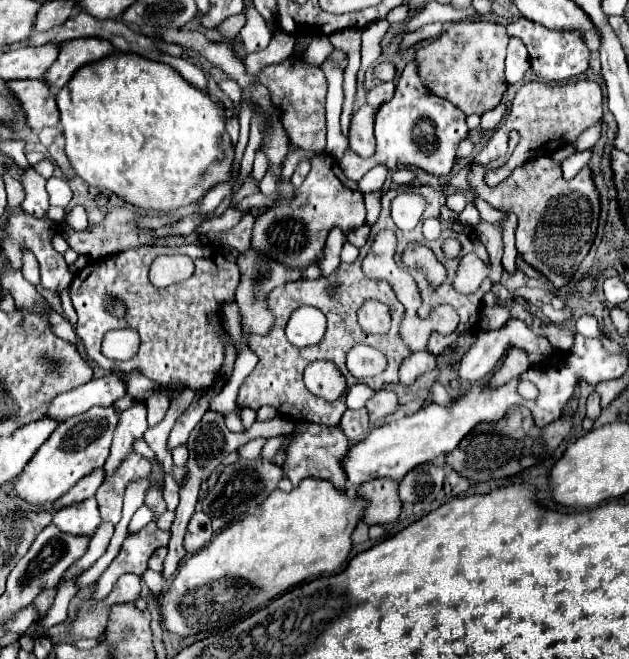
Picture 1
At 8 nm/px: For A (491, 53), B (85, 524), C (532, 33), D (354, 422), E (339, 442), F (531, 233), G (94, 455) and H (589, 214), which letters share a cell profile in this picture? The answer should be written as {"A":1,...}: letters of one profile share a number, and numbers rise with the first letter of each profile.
{"A":1,"B":2,"C":3,"D":4,"E":5,"F":6,"G":7,"H":6}

